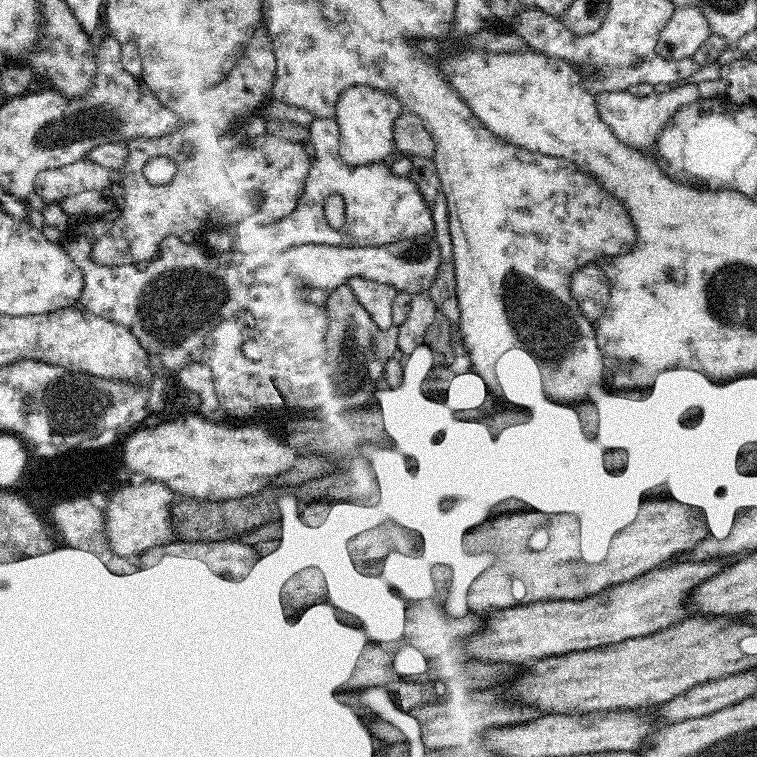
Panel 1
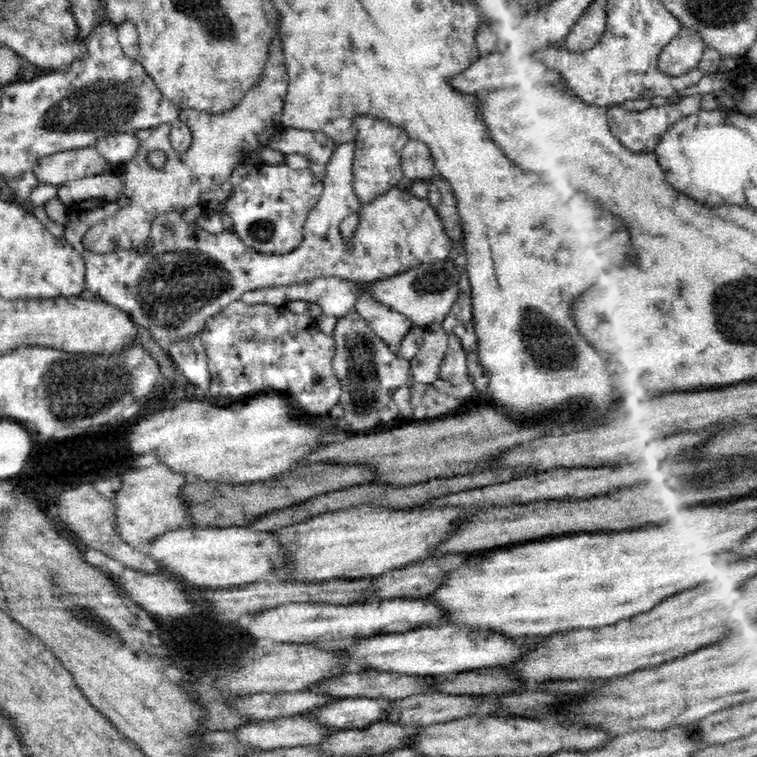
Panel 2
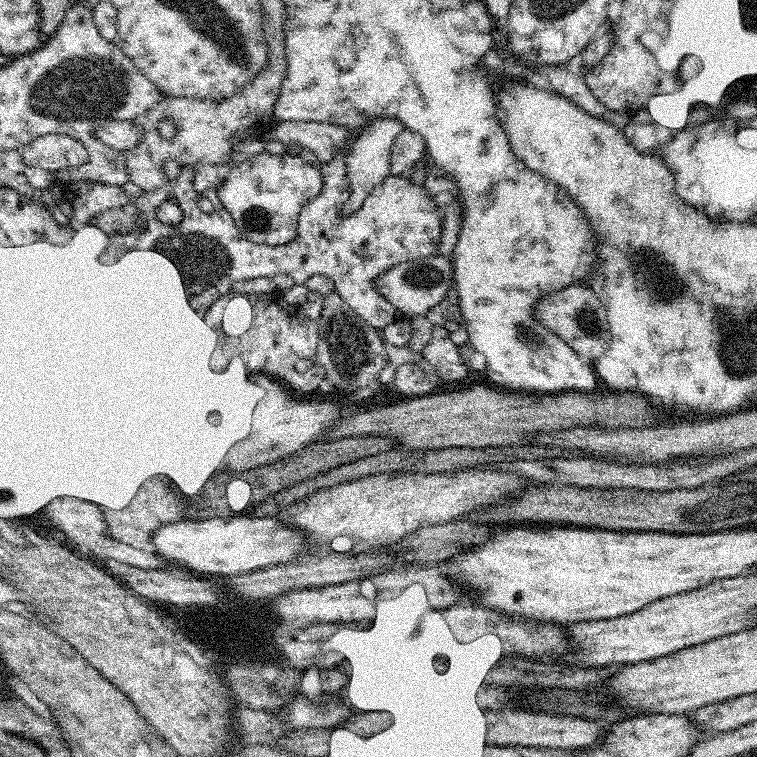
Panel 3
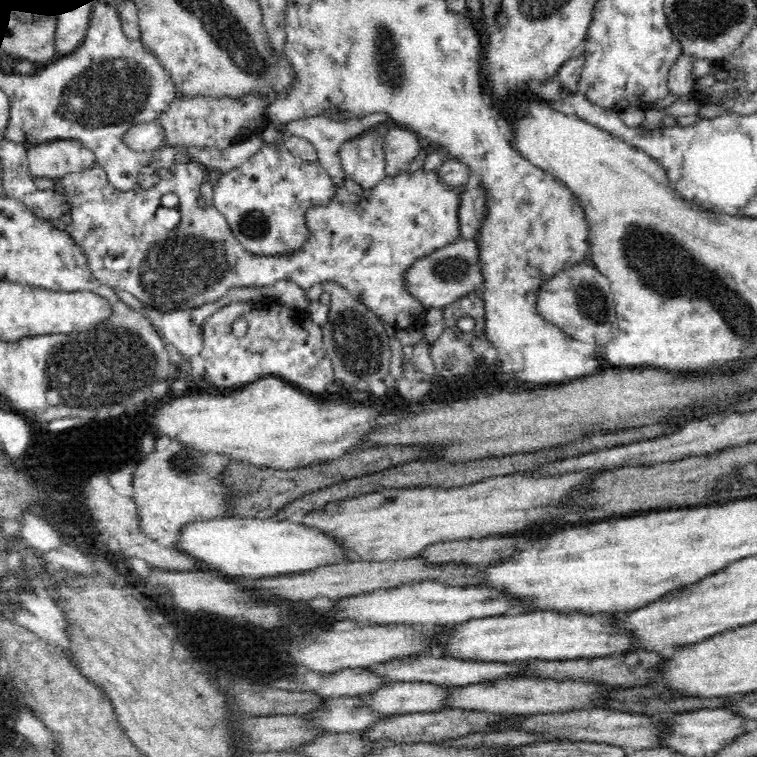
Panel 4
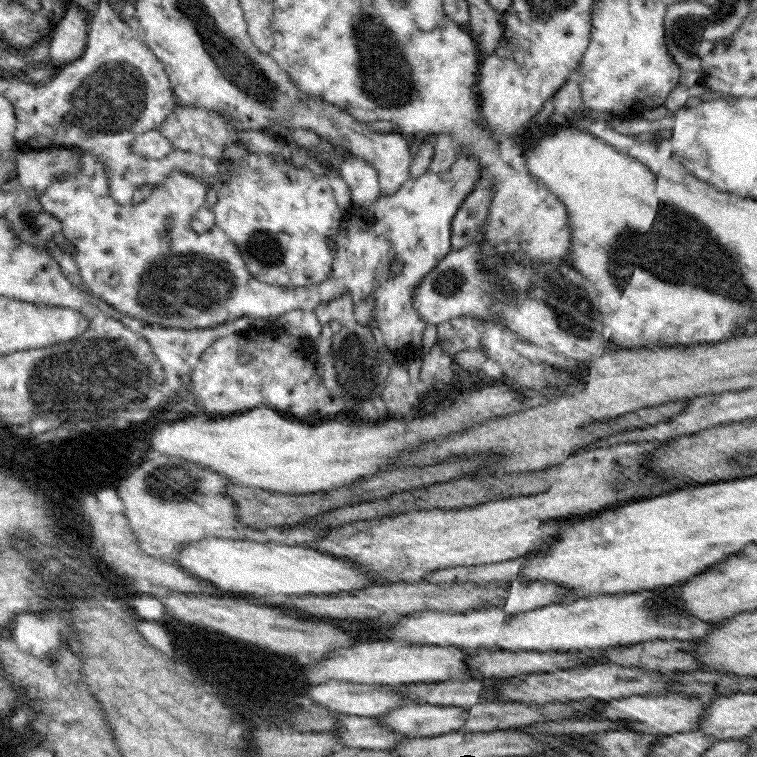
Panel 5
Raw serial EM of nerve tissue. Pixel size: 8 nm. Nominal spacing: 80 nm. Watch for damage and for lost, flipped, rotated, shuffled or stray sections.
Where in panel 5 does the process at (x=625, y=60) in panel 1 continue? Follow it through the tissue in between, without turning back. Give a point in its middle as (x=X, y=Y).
(x=627, y=69)

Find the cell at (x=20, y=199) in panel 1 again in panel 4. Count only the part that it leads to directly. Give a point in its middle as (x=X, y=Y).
(x=110, y=84)

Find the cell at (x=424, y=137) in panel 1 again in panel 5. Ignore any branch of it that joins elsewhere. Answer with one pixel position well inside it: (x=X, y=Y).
(x=191, y=17)

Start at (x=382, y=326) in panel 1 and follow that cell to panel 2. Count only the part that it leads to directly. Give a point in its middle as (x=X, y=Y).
(x=172, y=289)

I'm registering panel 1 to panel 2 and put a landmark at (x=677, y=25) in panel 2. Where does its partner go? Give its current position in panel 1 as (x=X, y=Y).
(x=673, y=12)

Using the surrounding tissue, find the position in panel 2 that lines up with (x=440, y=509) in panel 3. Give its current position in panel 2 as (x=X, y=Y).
(x=440, y=538)

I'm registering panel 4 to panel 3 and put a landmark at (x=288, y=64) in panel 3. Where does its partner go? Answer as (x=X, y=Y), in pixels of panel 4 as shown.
(x=286, y=62)

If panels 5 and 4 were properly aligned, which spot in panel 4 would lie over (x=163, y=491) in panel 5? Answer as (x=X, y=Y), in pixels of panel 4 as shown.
(x=183, y=472)

